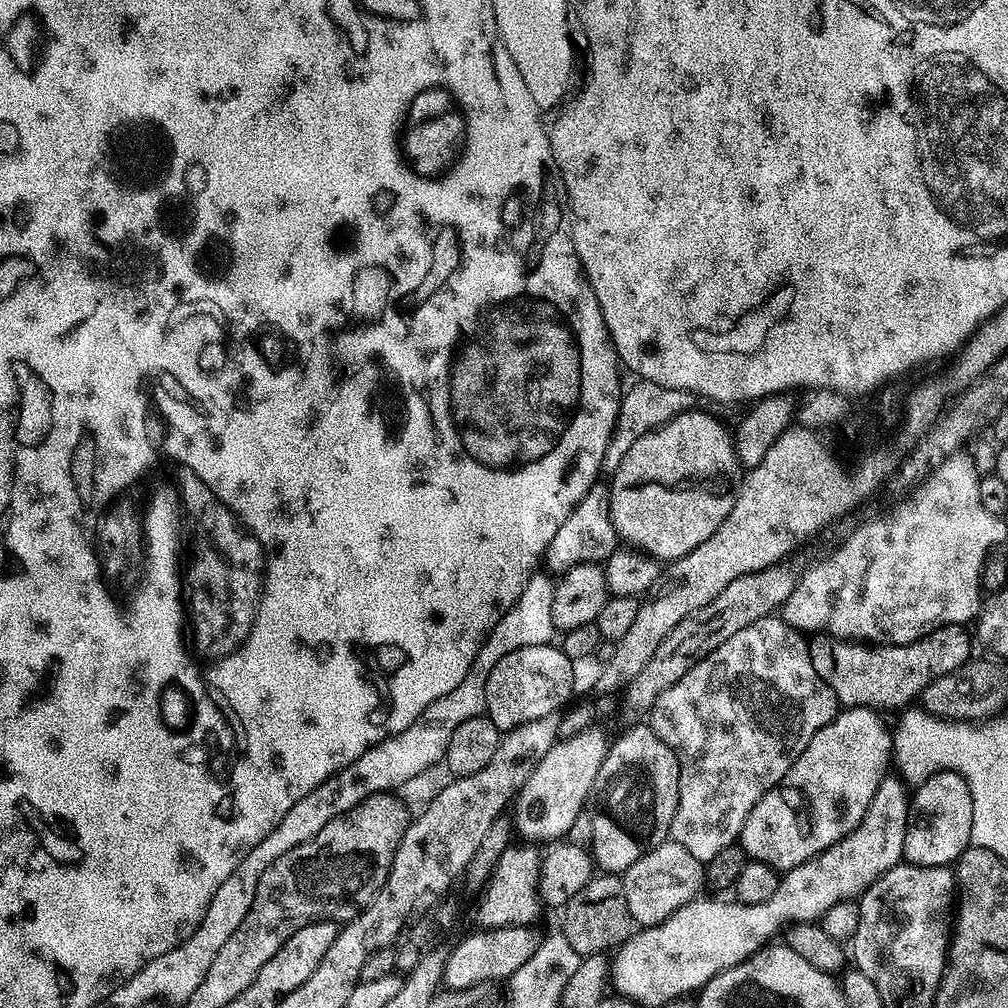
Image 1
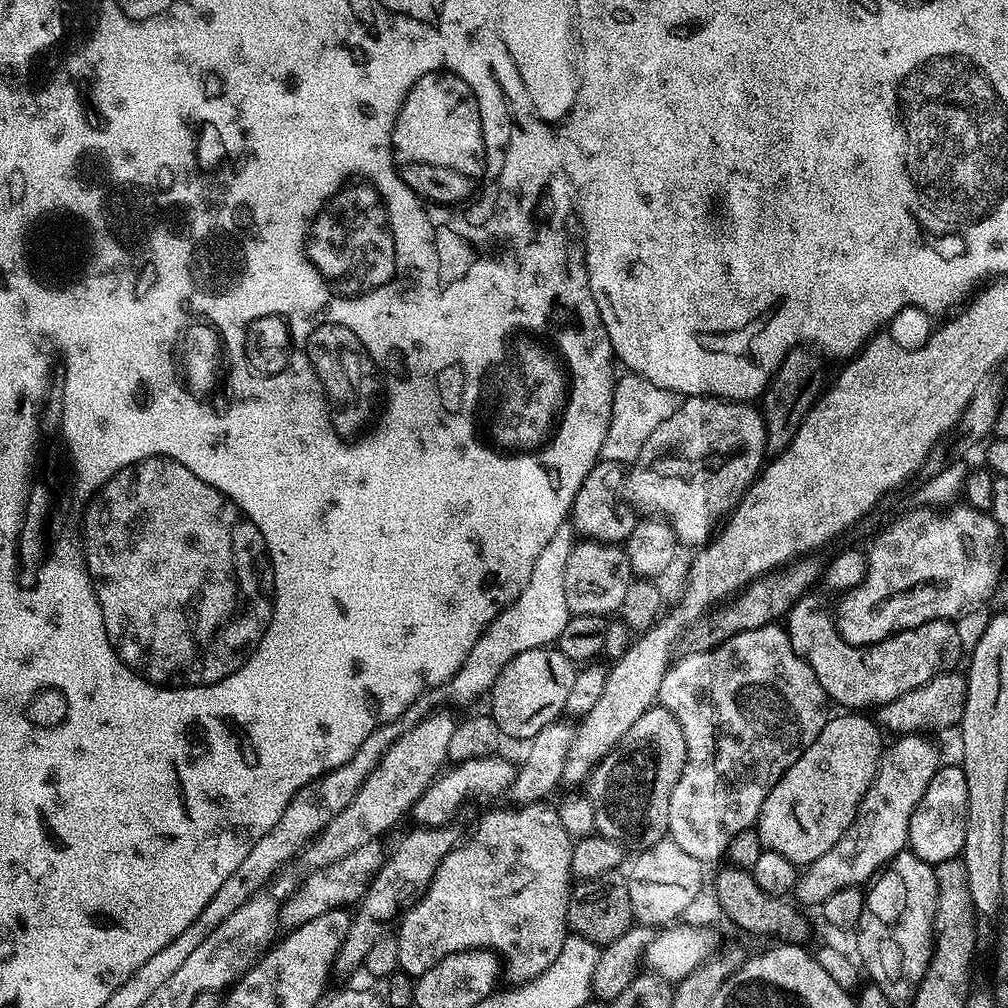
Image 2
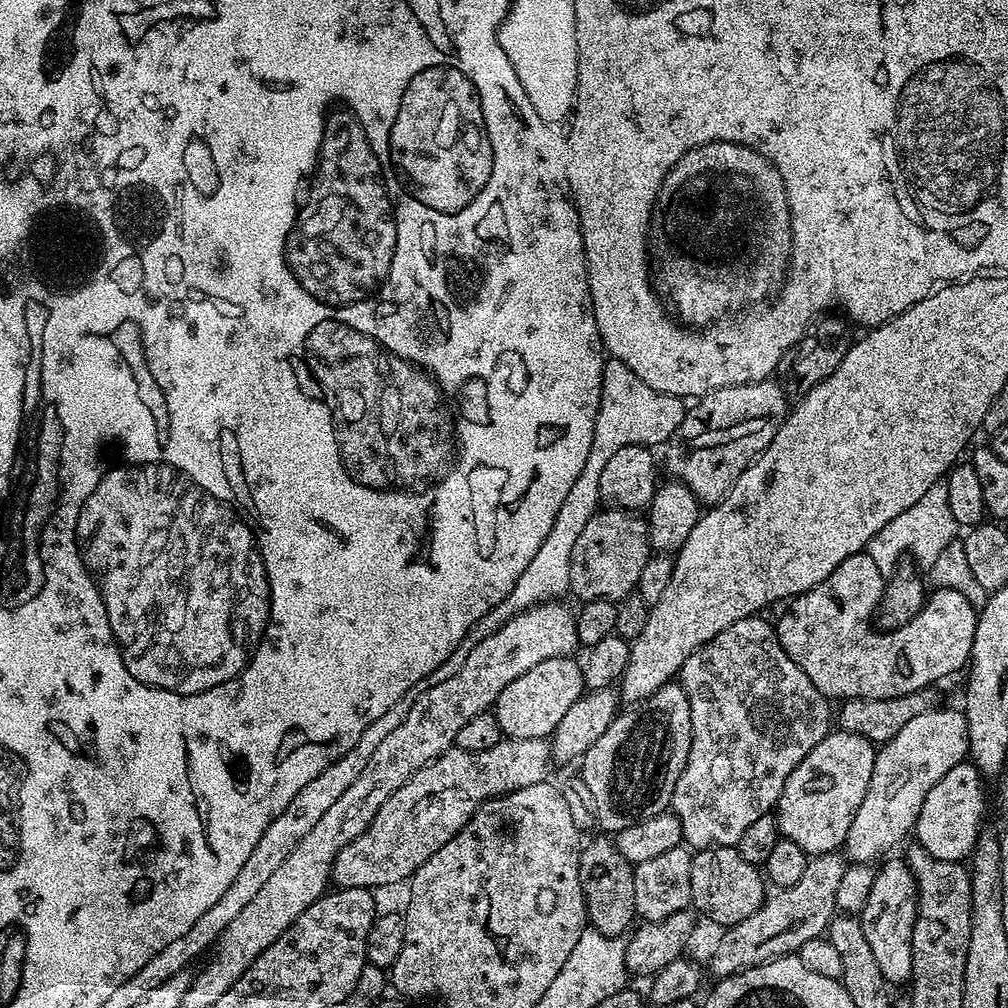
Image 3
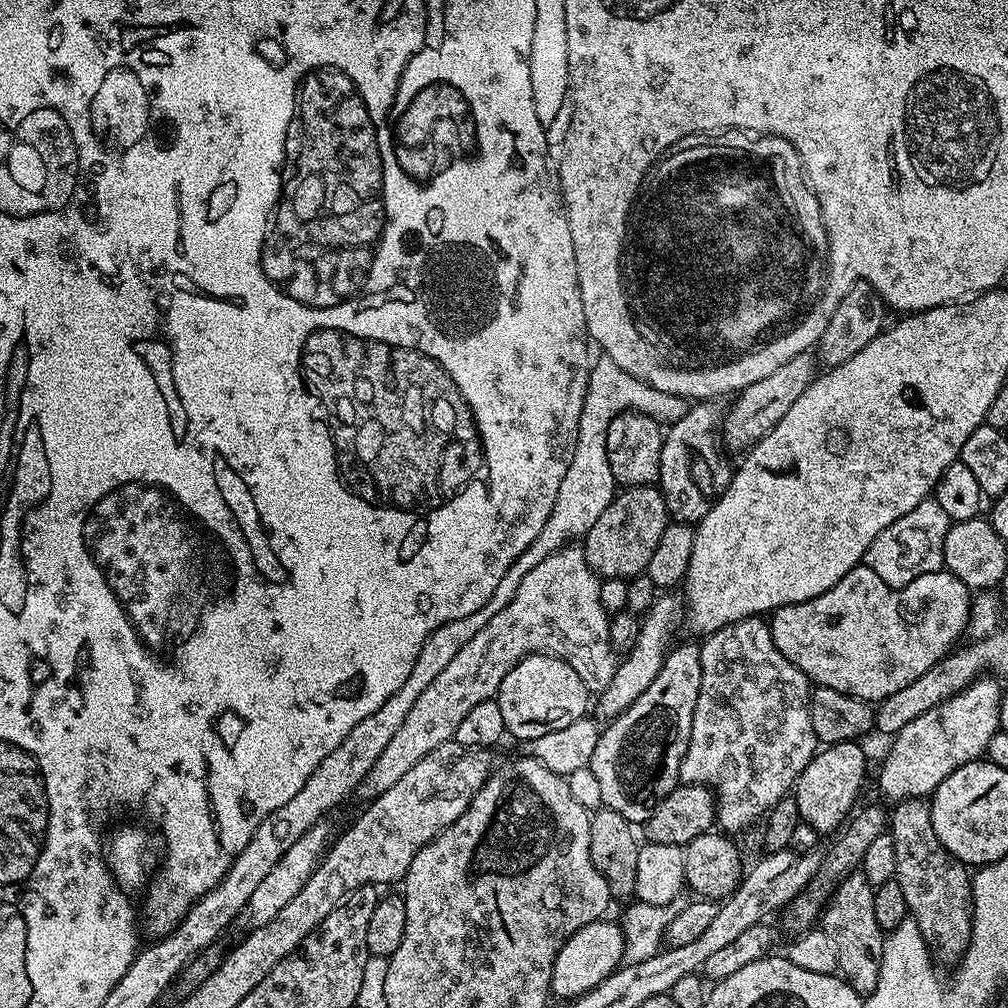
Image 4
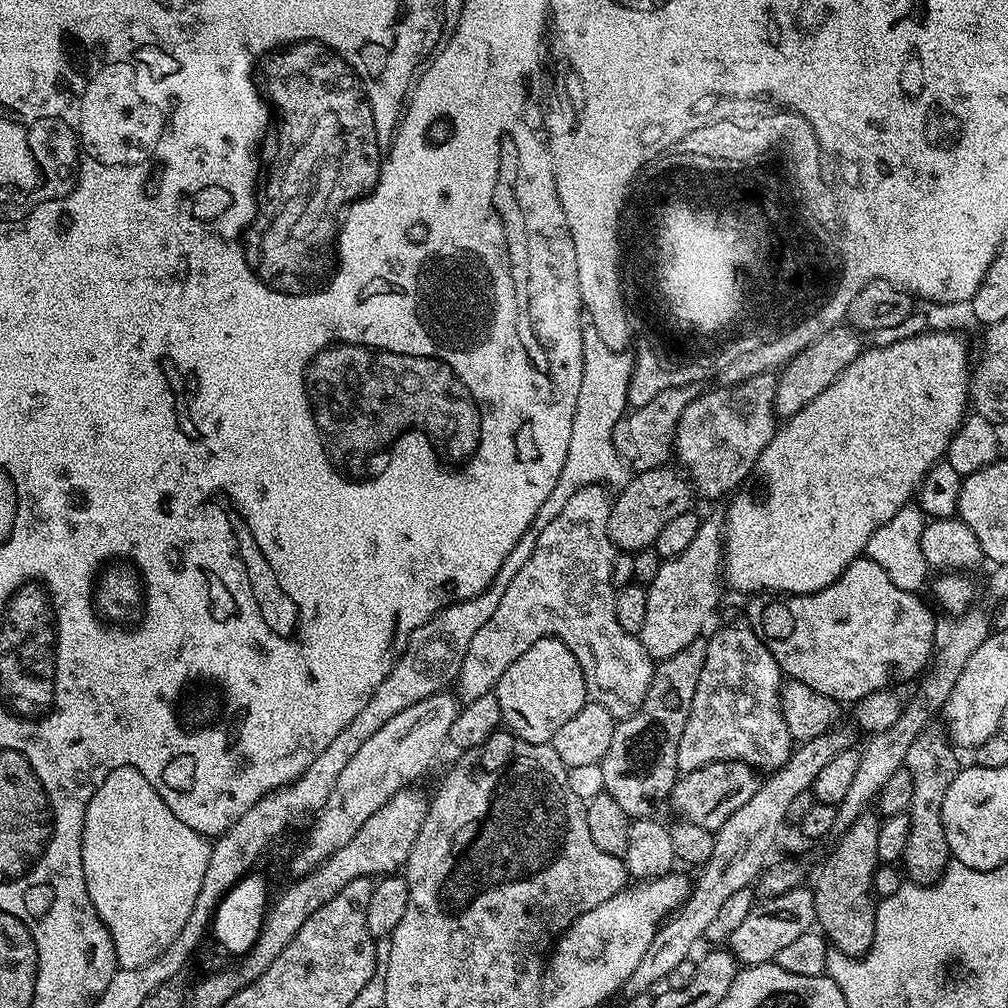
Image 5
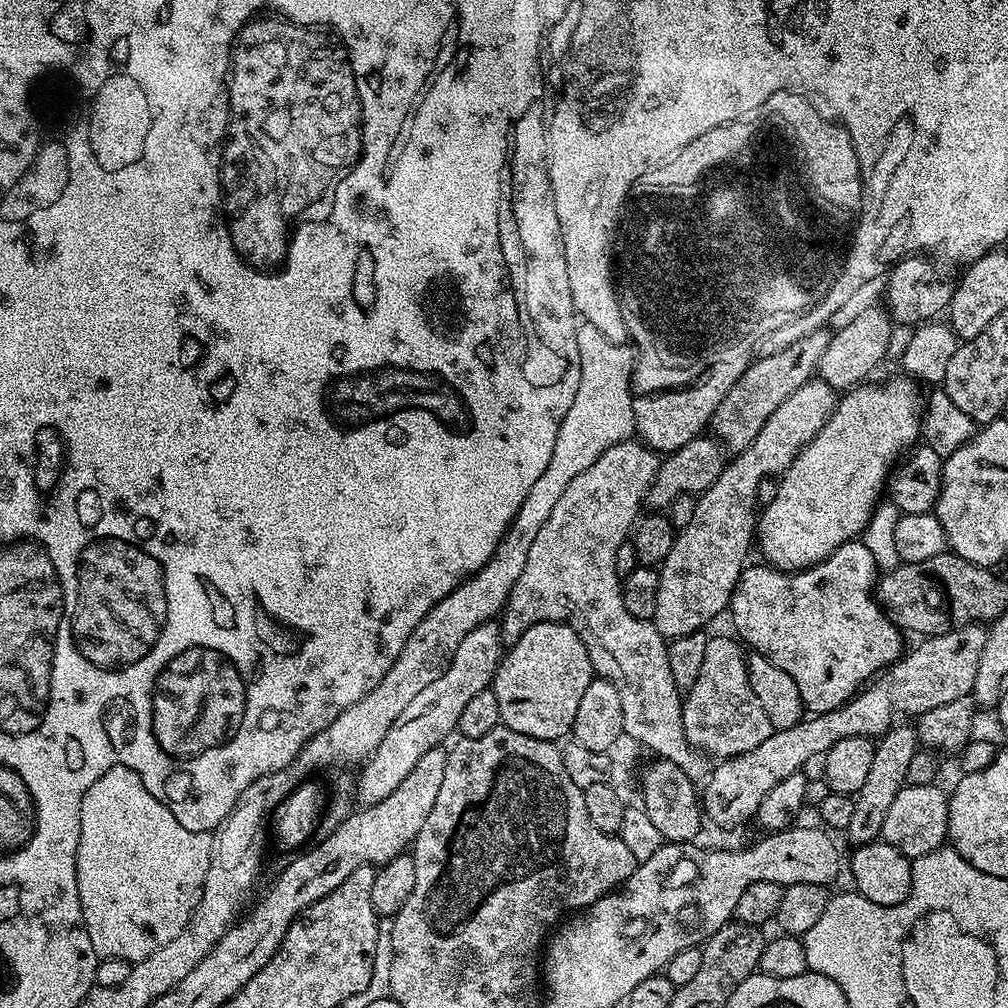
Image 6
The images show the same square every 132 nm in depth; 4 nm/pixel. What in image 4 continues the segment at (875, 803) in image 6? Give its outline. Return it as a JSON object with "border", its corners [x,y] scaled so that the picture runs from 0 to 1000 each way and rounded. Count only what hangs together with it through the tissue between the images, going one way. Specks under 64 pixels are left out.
{"border":[[[856,864],[846,865],[825,882],[815,902],[815,920],[831,946],[831,964],[835,971],[851,985],[865,984],[871,978],[879,925],[867,911],[867,879]]]}

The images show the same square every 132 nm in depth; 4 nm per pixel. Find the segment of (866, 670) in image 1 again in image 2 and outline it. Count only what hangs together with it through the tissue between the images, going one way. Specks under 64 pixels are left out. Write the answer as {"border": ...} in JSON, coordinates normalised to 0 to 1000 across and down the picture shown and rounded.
{"border":[[[809,589],[796,592],[780,612],[780,626],[788,645],[808,665],[808,673],[812,673],[822,695],[834,698],[837,704],[868,703],[895,692],[895,688],[923,677],[931,669],[945,666],[956,647],[952,627],[946,620],[939,615],[924,615],[870,639],[850,641],[834,633],[826,604],[821,604]]]}

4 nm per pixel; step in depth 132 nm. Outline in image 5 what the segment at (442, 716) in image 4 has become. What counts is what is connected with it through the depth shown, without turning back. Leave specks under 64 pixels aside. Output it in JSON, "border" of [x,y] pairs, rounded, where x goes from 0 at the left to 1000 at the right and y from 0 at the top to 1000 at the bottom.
{"border":[[[598,481],[578,483],[562,498],[554,513],[546,521],[532,531],[530,550],[522,554],[518,565],[510,569],[510,577],[502,581],[502,589],[498,589],[498,597],[494,597],[494,605],[466,633],[466,641],[462,645],[462,653],[456,662],[456,668],[450,676],[450,687],[457,695],[478,692],[478,688],[489,686],[492,678],[502,669],[502,665],[530,637],[543,631],[549,631],[563,642],[565,649],[573,653],[573,661],[577,661],[577,669],[581,677],[584,695],[601,700],[611,716],[620,714],[635,705],[637,696],[647,680],[649,656],[647,650],[637,641],[634,631],[627,631],[613,618],[613,609],[609,606],[609,593],[612,584],[607,579],[605,565],[613,545],[603,529],[602,519],[608,497],[600,488]]]}

